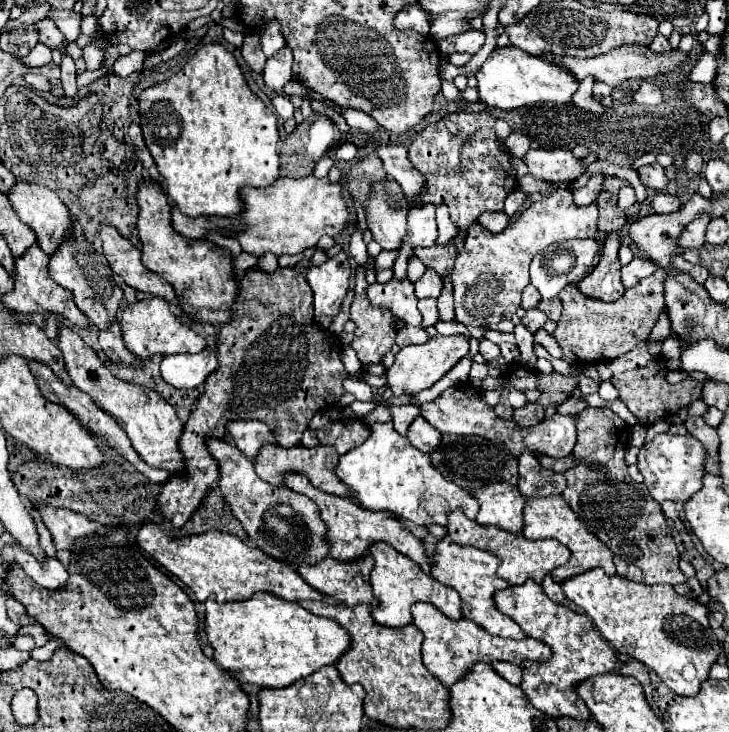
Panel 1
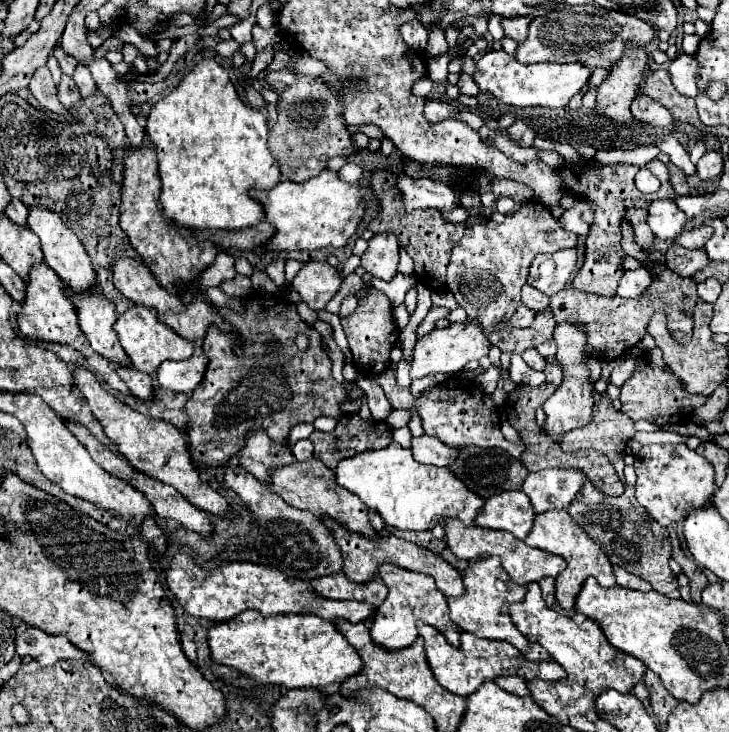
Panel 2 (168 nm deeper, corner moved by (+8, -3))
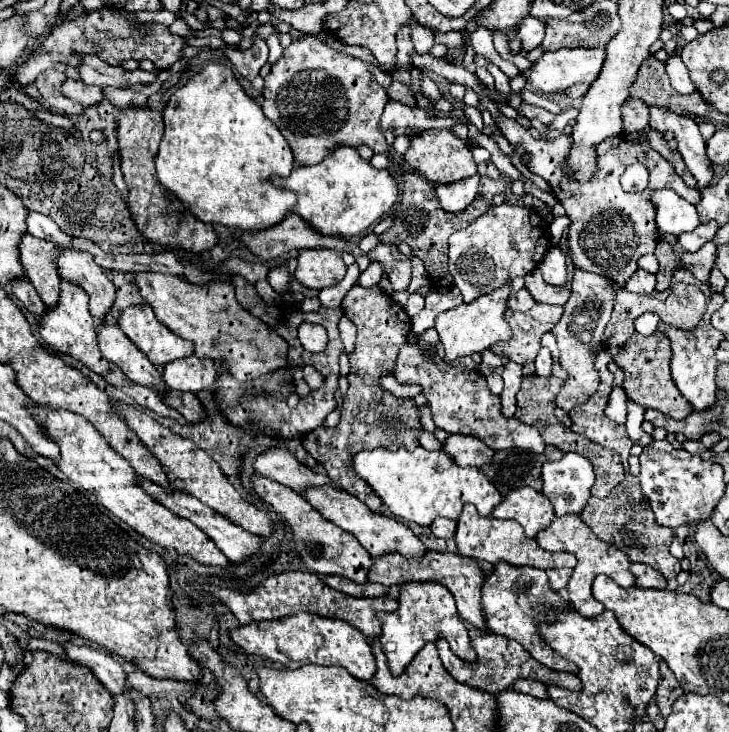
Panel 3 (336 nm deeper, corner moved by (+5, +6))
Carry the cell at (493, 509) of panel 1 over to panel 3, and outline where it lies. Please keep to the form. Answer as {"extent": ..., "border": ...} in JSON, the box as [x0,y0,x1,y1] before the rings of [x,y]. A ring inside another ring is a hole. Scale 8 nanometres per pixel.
{"extent":[492,487,554,537],"border":[[[522,487],[522,489],[512,489],[502,499],[502,503],[494,507],[492,517],[514,519],[524,527],[528,537],[536,537],[536,533],[548,527],[550,521],[554,519],[554,509],[542,493],[530,487]]]}

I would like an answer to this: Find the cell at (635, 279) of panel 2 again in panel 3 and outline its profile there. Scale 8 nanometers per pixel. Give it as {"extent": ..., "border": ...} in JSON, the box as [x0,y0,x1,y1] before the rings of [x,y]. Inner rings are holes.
{"extent":[626,269,656,295],"border":[[[638,269],[628,281],[626,281],[626,289],[632,293],[640,293],[640,295],[650,295],[654,291],[656,285],[656,275],[648,273],[644,269]]]}

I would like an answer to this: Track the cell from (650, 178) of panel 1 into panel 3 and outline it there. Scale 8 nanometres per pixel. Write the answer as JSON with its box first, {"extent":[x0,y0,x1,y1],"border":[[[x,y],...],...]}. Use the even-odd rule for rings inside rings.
{"extent":[480,95,700,287],"border":[[[482,95],[480,105],[492,113],[492,117],[496,119],[496,125],[500,127],[500,131],[504,133],[504,137],[510,143],[520,143],[526,149],[526,153],[530,153],[528,169],[532,173],[544,177],[550,183],[556,199],[564,205],[566,215],[572,221],[568,247],[570,247],[572,263],[576,269],[608,275],[610,281],[614,281],[622,287],[630,279],[630,275],[638,269],[636,261],[646,253],[654,253],[656,239],[660,241],[660,233],[654,223],[654,205],[650,203],[650,191],[656,187],[672,189],[686,201],[692,201],[694,205],[700,201],[700,191],[686,187],[682,183],[682,179],[678,177],[678,173],[674,171],[674,167],[660,153],[656,153],[648,145],[634,145],[634,143],[626,141],[624,137],[610,137],[610,139],[602,141],[596,149],[598,169],[596,169],[594,177],[586,183],[574,181],[574,177],[568,173],[568,165],[566,165],[566,157],[570,155],[570,149],[574,145],[570,141],[570,135],[560,133],[554,141],[534,139],[530,135],[530,131],[520,127],[514,119],[504,117],[502,111],[498,109],[498,105],[494,101],[490,101],[486,95]],[[630,163],[642,163],[650,171],[650,185],[642,193],[626,193],[620,187],[618,179]]]}

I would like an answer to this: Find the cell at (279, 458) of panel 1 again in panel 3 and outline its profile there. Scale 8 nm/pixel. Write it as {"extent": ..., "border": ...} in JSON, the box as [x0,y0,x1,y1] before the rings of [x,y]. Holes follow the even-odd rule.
{"extent":[302,485,426,557],"border":[[[322,485],[318,489],[306,489],[306,493],[302,495],[314,509],[318,509],[322,513],[322,517],[330,519],[334,525],[338,525],[340,529],[352,533],[358,543],[372,555],[372,557],[378,557],[382,553],[388,553],[388,551],[398,551],[406,557],[416,557],[416,555],[422,555],[426,551],[426,547],[420,543],[420,539],[398,519],[394,517],[386,517],[386,515],[378,515],[374,511],[370,511],[358,497],[342,491],[342,489],[336,489],[332,485]]]}

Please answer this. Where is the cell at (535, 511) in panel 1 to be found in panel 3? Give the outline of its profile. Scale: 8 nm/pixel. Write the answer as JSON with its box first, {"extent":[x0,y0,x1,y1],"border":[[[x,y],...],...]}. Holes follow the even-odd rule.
{"extent":[536,513,634,617],"border":[[[566,513],[566,517],[554,517],[552,525],[548,525],[546,529],[542,529],[542,533],[538,533],[536,537],[538,545],[542,549],[548,551],[570,551],[576,555],[578,563],[576,569],[572,571],[572,577],[568,581],[568,595],[570,595],[570,605],[572,609],[576,609],[582,617],[596,617],[600,615],[604,609],[602,605],[592,597],[592,581],[596,575],[608,575],[610,579],[614,579],[620,587],[632,587],[634,585],[634,575],[630,573],[630,559],[626,557],[626,553],[622,553],[620,549],[616,549],[614,545],[608,545],[604,541],[600,541],[592,529],[582,521],[582,517],[574,517],[574,513]]]}

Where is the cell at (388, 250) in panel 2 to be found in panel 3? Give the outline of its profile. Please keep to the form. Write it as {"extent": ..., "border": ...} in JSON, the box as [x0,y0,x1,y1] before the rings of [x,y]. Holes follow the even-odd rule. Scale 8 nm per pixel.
{"extent":[368,243,410,291],"border":[[[378,243],[376,249],[372,249],[368,253],[368,257],[372,261],[378,261],[386,273],[386,277],[390,279],[392,287],[396,291],[406,289],[408,281],[410,281],[410,259],[404,257],[396,245],[392,243]]]}

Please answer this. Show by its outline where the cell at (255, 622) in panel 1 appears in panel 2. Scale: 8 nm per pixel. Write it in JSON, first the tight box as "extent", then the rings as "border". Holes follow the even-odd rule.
{"extent":[209,610,363,688],"border":[[[247,610],[239,614],[239,618],[231,618],[231,622],[215,624],[209,630],[209,646],[215,662],[245,672],[257,684],[277,684],[285,688],[323,688],[333,682],[341,684],[349,676],[359,674],[363,670],[363,662],[359,654],[339,632],[339,628],[333,622],[327,622],[319,616],[289,614],[289,616],[263,618],[261,614],[255,614],[255,610]]]}

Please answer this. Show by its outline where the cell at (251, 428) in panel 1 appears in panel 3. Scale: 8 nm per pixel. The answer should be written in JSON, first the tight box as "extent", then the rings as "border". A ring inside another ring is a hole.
{"extent":[254,447,336,493],"border":[[[272,447],[260,453],[254,459],[254,471],[276,483],[282,483],[294,489],[296,493],[302,493],[304,489],[312,485],[334,485],[336,487],[336,483],[332,483],[328,475],[318,475],[310,471],[288,449],[282,449],[282,447]]]}

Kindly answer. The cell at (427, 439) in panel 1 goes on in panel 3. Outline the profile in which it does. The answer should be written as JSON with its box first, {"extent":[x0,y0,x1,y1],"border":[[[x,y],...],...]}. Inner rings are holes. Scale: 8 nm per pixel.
{"extent":[442,435,494,467],"border":[[[450,435],[442,445],[442,451],[448,453],[460,467],[480,467],[484,463],[490,463],[494,455],[486,443],[468,435]]]}

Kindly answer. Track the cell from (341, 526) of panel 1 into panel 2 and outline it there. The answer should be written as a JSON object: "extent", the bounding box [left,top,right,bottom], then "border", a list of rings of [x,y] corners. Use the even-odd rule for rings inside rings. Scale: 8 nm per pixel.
{"extent":[323,520,463,596],"border":[[[323,520],[323,524],[333,532],[335,536],[335,542],[341,546],[341,552],[343,552],[343,572],[345,576],[351,580],[351,582],[357,582],[357,584],[365,584],[369,580],[373,580],[377,576],[377,568],[381,564],[393,564],[393,566],[399,566],[399,568],[405,568],[405,570],[411,570],[411,572],[421,572],[421,574],[427,574],[435,580],[435,584],[439,586],[439,590],[445,594],[445,596],[461,596],[463,594],[463,580],[461,580],[461,574],[449,564],[445,562],[439,554],[431,552],[431,550],[425,550],[425,548],[419,548],[411,542],[405,542],[397,536],[389,536],[389,534],[383,534],[379,536],[377,540],[367,540],[359,534],[351,534],[347,530],[343,530],[343,526],[339,526],[337,522],[331,522],[331,520]]]}

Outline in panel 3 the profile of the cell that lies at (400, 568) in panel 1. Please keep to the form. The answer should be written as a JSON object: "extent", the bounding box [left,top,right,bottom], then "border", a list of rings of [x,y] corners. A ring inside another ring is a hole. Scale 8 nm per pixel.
{"extent":[378,581,476,675],"border":[[[406,581],[400,585],[400,591],[398,591],[398,609],[394,613],[380,613],[378,617],[382,621],[380,643],[382,643],[382,651],[388,659],[392,675],[400,675],[404,667],[412,661],[412,657],[422,649],[422,645],[426,641],[436,641],[438,635],[444,635],[448,639],[452,651],[460,659],[476,661],[476,651],[472,649],[468,631],[456,611],[454,597],[444,585],[438,585],[434,581],[426,581],[426,583]]]}

